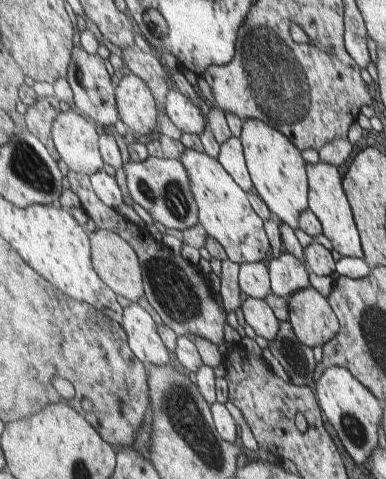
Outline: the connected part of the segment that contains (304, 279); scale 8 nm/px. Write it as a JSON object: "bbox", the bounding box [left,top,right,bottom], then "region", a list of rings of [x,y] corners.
{"bbox":[267,252,312,299],"region":[[[287,252],[276,259],[270,258],[267,264],[272,278],[272,292],[280,297],[289,299],[297,291],[312,286],[310,270],[294,254]]]}

